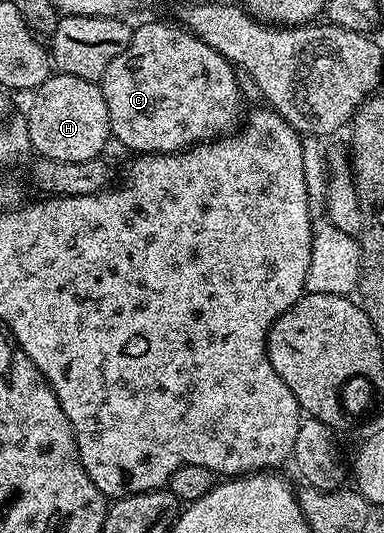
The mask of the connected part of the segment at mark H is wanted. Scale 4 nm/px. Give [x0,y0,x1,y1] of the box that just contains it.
[26,72,112,162]

